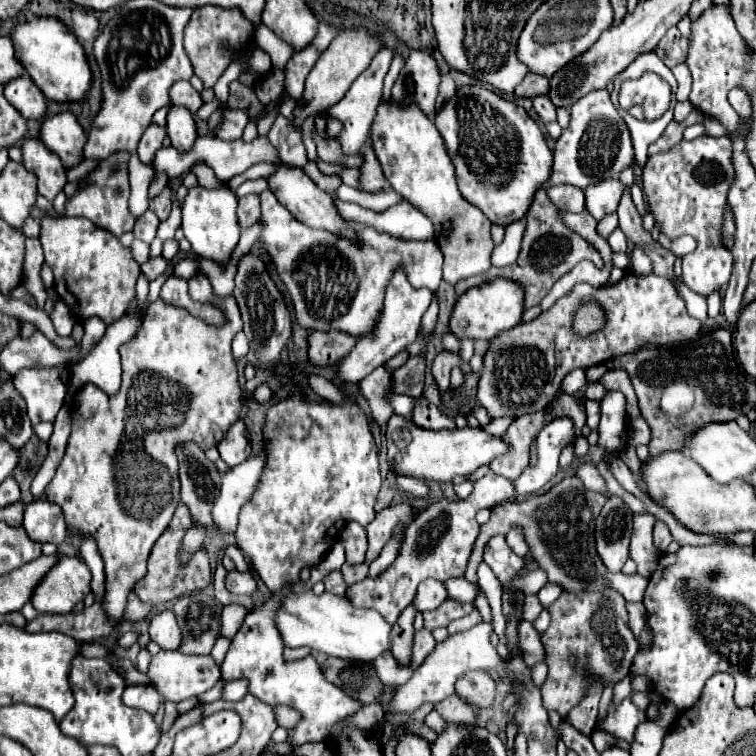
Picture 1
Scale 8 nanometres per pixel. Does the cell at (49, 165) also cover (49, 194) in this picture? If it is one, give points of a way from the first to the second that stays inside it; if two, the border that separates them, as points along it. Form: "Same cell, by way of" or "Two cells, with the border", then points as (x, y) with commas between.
Same cell, by way of (48, 178)

